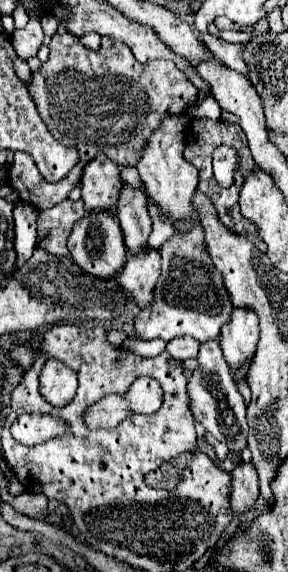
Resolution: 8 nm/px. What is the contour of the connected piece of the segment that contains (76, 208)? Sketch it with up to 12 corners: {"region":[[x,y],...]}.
{"region":[[65,200],[37,220],[37,246],[67,256],[85,204]]}

